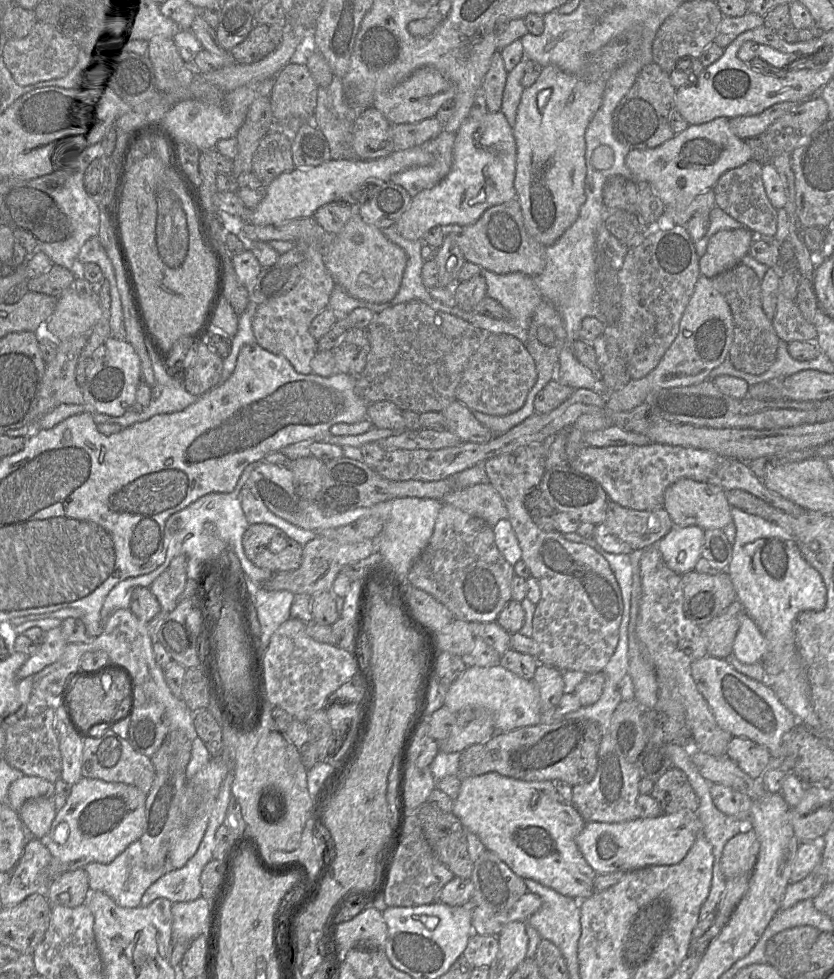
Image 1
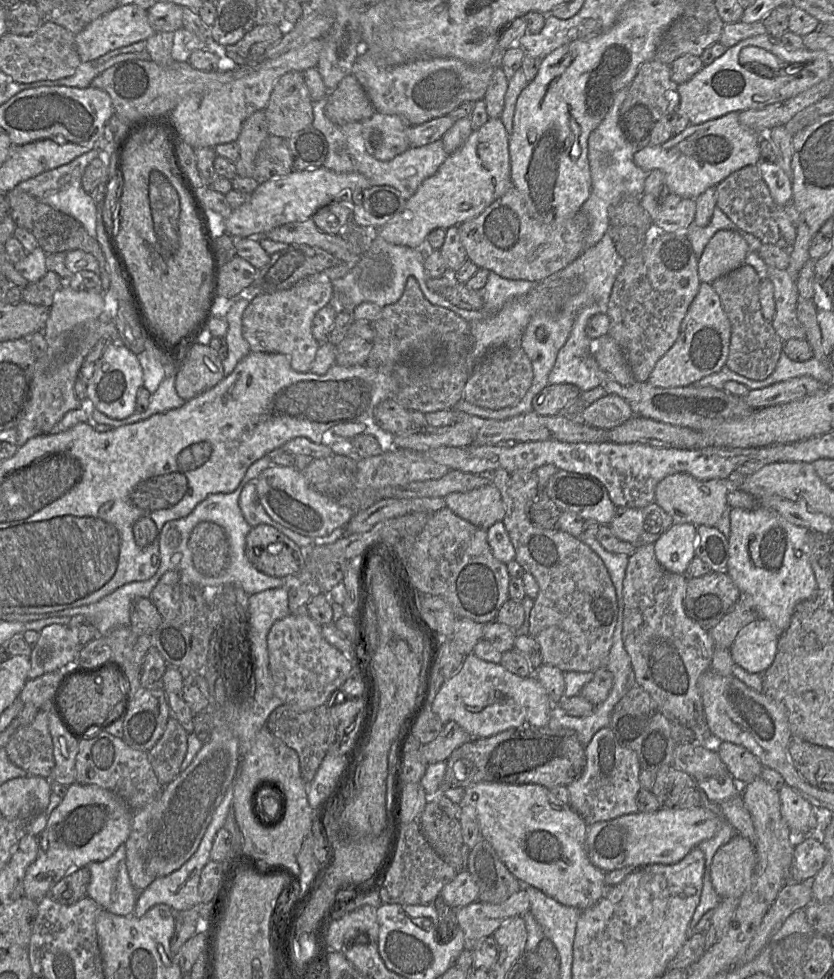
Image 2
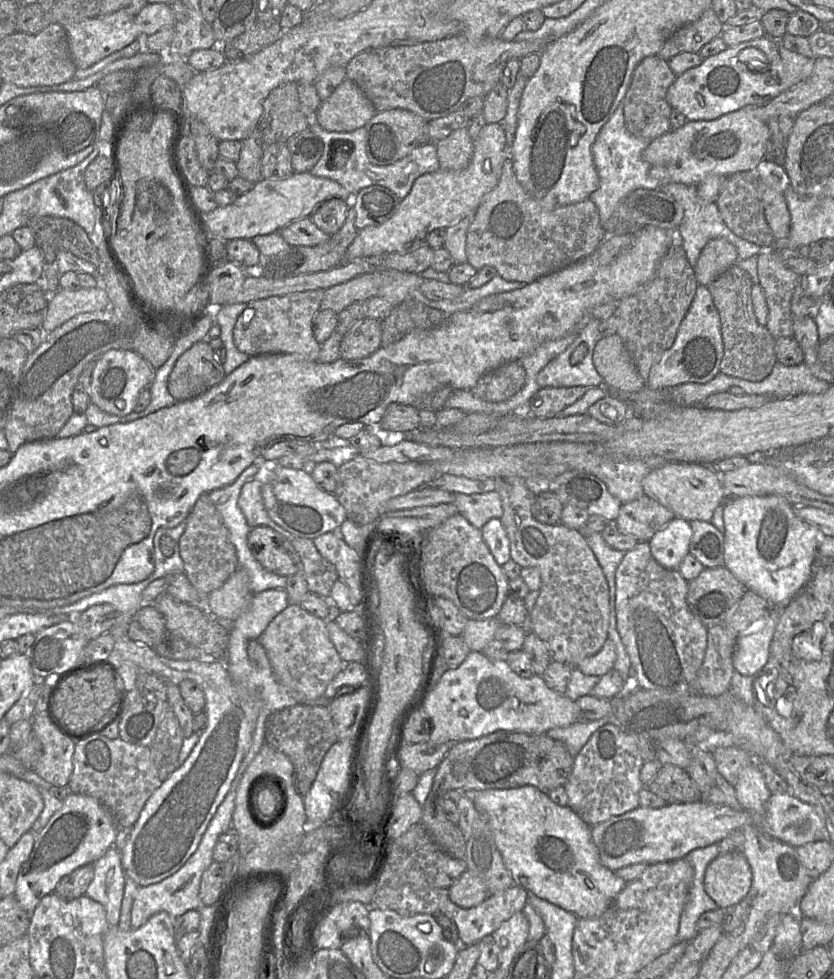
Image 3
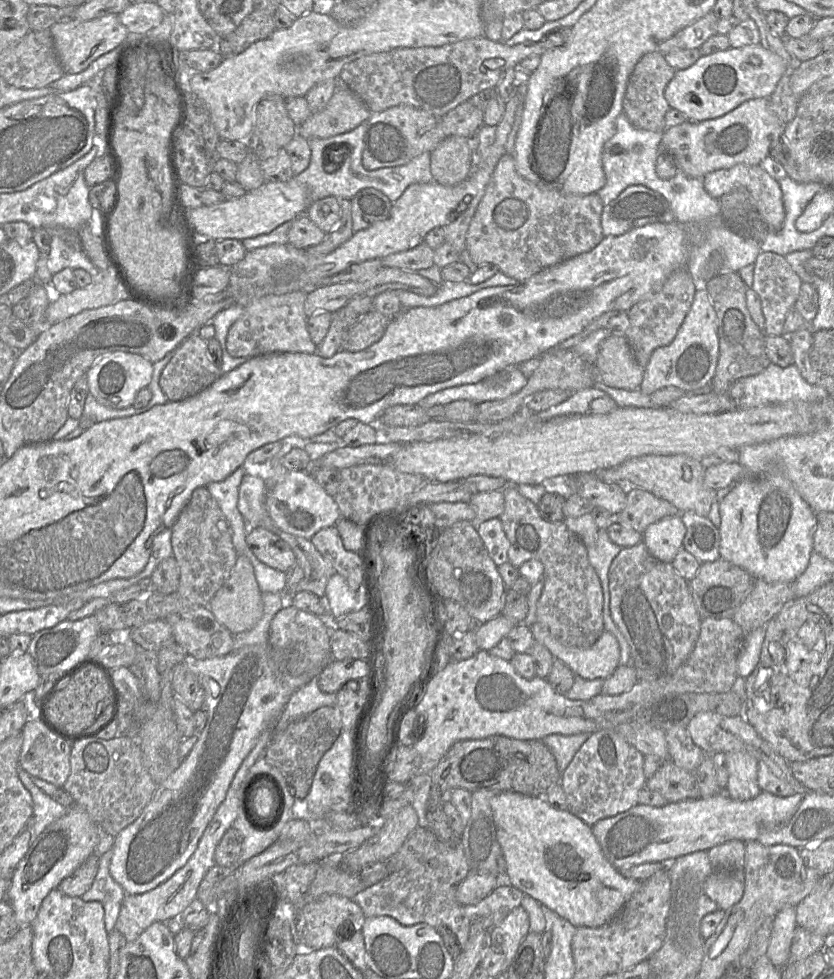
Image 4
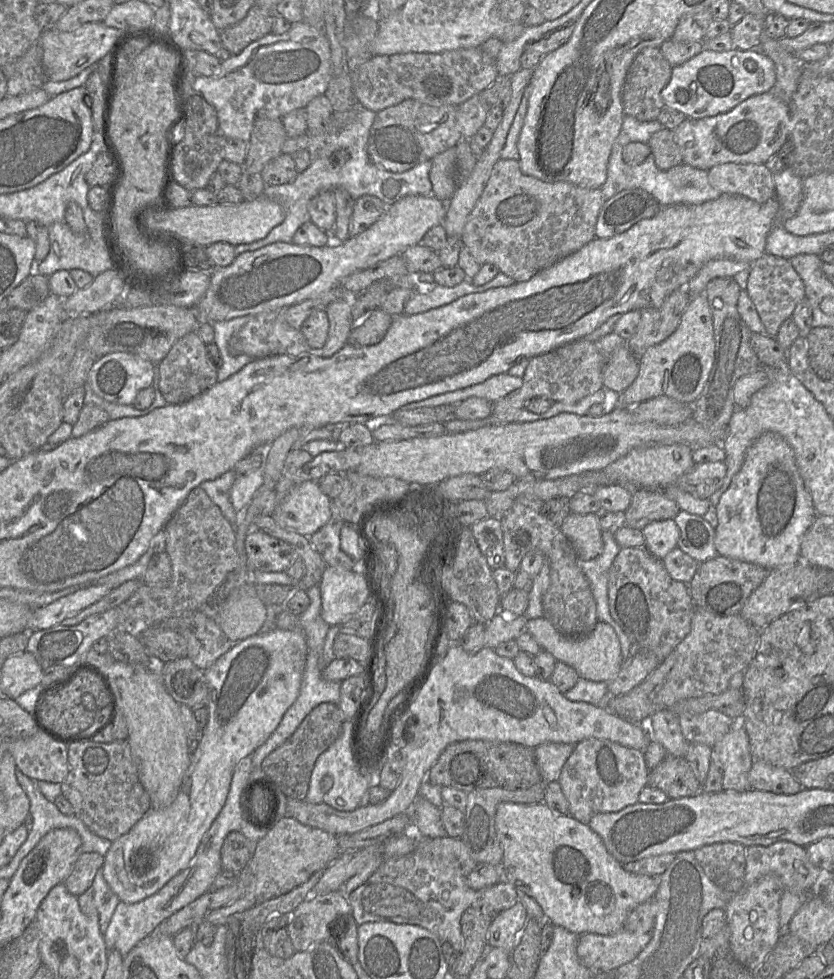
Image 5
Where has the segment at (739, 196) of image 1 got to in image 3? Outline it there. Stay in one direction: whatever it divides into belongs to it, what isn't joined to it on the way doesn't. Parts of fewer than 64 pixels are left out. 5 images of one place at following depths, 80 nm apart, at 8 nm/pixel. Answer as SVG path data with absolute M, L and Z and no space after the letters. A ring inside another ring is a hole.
M755 170L738 172L725 178L716 204L721 218L734 234L759 245L762 249L772 249L776 238L765 219L763 205L757 192L757 173Z

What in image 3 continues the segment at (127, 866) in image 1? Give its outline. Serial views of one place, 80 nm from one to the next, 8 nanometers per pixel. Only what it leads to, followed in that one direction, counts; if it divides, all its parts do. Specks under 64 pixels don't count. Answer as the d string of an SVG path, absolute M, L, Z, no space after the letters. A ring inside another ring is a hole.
M116 847L109 848L93 866L94 877L85 895L102 904L108 924L117 926L126 880L121 863L121 850Z

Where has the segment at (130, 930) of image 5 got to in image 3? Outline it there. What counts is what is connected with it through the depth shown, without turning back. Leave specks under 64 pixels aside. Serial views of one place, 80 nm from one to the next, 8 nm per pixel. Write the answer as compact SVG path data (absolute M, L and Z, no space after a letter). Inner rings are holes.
M242 776L234 778L228 793L217 808L216 813L203 834L198 848L185 864L173 875L158 883L146 887L138 887L131 910L131 930L140 928L151 916L158 912L165 911L172 917L176 918L189 910L197 910L204 905L199 897L199 887L202 874L214 861L213 851L219 836L232 826L235 798L241 779Z

